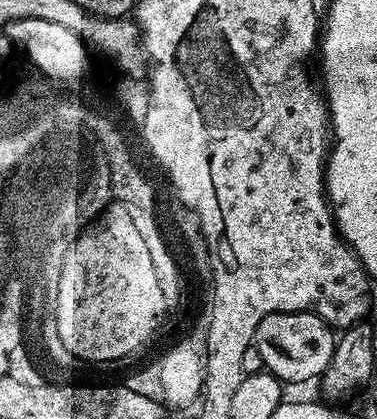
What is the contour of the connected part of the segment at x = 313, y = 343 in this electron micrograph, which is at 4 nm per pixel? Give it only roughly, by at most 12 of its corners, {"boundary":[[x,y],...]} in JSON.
{"boundary":[[309,311],[258,325],[254,345],[281,384],[319,380],[338,342]]}

